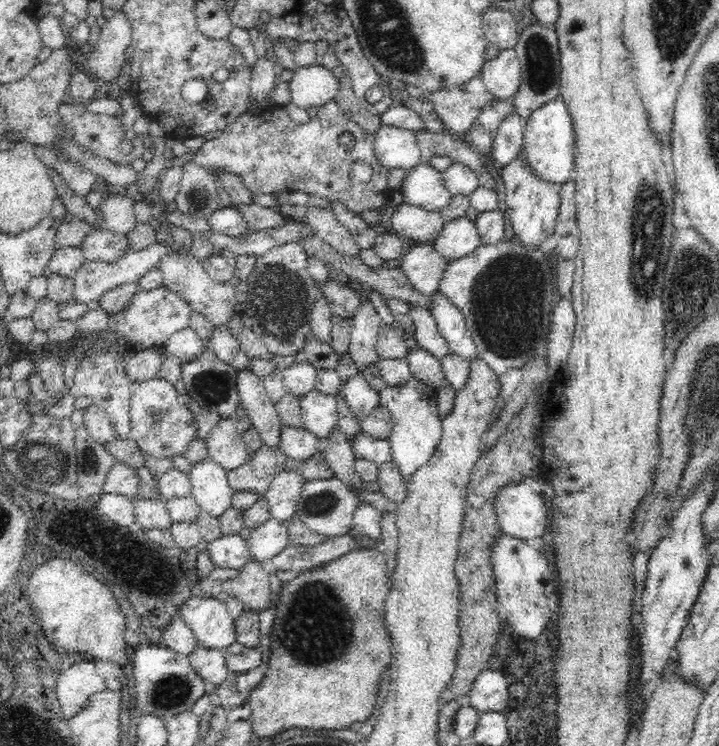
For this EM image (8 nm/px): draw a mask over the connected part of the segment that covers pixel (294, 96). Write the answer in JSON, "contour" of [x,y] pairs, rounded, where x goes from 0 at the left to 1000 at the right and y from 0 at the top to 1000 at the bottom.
{"contour":[[[444,87],[431,91],[414,90],[402,115],[405,137],[419,146],[445,145],[465,135],[473,118],[465,98]]]}

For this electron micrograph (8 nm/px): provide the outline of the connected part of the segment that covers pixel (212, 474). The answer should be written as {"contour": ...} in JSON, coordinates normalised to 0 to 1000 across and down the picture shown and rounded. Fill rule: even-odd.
{"contour":[[[284,615],[266,625],[263,638],[264,665],[280,680],[282,692],[305,696],[323,678],[323,664],[316,630],[300,618]]]}

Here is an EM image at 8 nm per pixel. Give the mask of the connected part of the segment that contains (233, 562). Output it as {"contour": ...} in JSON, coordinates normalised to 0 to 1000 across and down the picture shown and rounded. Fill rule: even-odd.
{"contour":[[[331,716],[306,718],[289,729],[289,741],[303,761],[324,761],[332,764],[348,749],[350,744],[342,723]]]}

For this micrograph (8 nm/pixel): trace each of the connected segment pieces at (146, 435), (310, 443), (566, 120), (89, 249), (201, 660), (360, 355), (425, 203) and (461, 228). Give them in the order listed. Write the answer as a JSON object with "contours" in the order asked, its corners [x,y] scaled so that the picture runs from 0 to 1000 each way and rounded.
{"contours":[[[[214,505],[191,516],[181,532],[181,566],[185,590],[200,610],[220,614],[239,614],[253,610],[266,590],[273,588],[274,568],[268,552],[256,542],[248,540],[243,516]]],[[[392,568],[388,599],[398,611],[421,618],[431,614],[439,605],[448,605],[445,595],[439,591],[439,583],[420,572],[405,572]]],[[[782,129],[765,134],[745,150],[740,150],[736,160],[730,162],[727,177],[727,192],[722,208],[727,209],[732,221],[740,227],[740,232],[754,237],[755,241],[771,245],[771,248],[787,247],[803,241],[798,229],[800,182],[797,181],[797,166],[793,151]]],[[[129,306],[111,327],[120,350],[161,351],[178,336],[179,322],[168,315],[145,306]]],[[[273,867],[263,877],[264,891],[284,910],[298,920],[307,920],[318,905],[320,898],[314,891],[316,869]]],[[[512,402],[502,403],[491,425],[487,428],[488,457],[483,473],[494,485],[498,499],[502,499],[505,493],[524,487],[529,481],[523,464],[533,432],[520,409]]],[[[588,217],[567,229],[555,256],[567,273],[597,283],[616,280],[629,261],[618,248],[615,233]]],[[[643,291],[620,298],[601,328],[624,351],[656,340],[670,327],[661,298]]]]}

